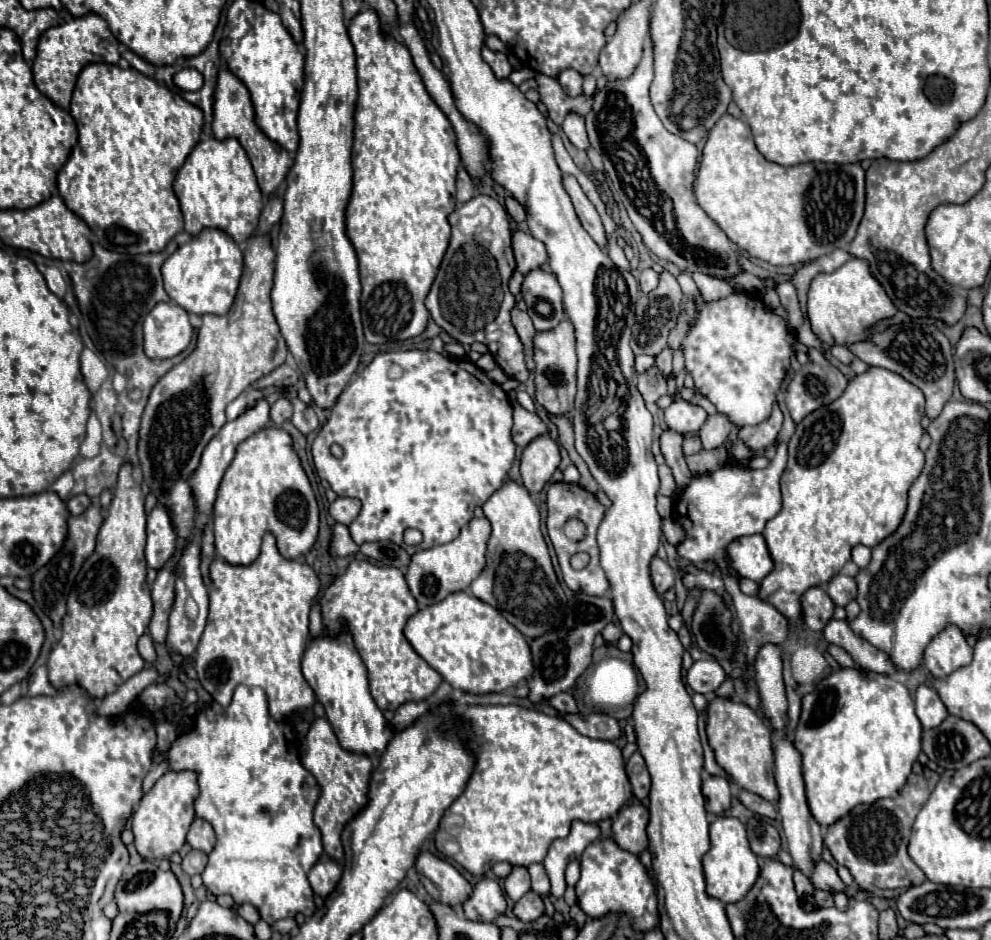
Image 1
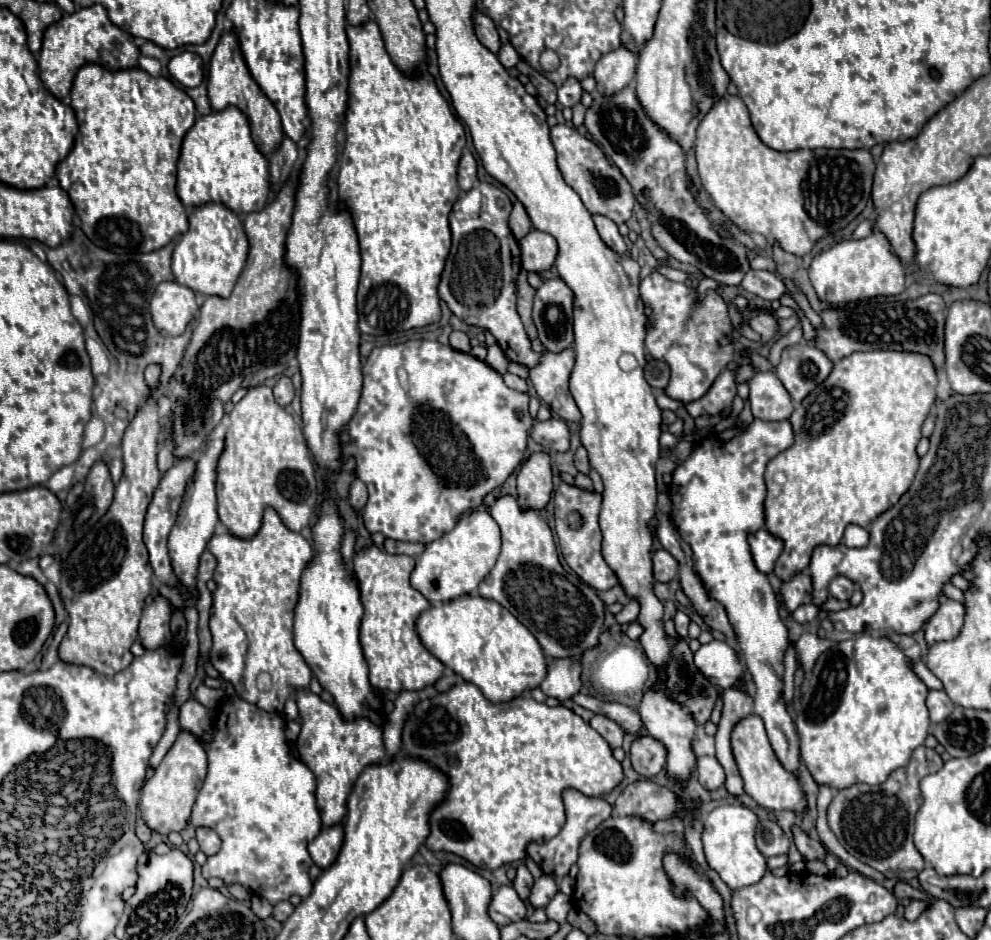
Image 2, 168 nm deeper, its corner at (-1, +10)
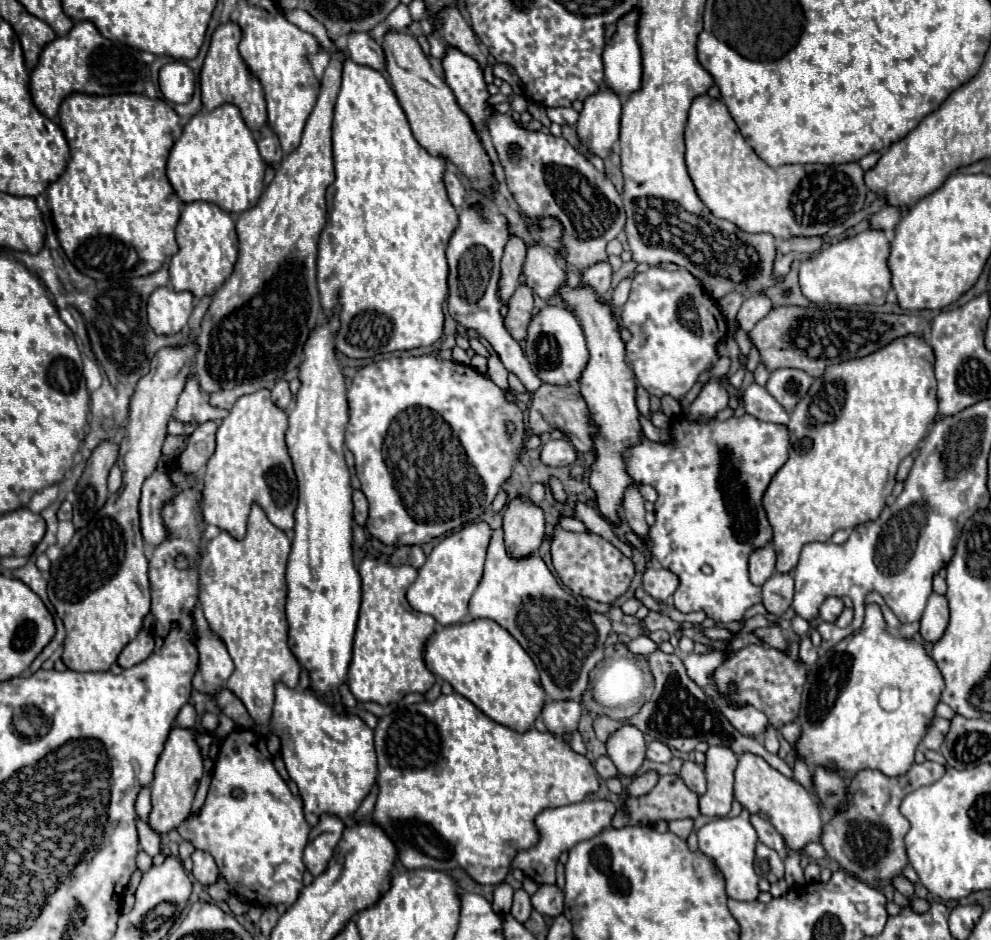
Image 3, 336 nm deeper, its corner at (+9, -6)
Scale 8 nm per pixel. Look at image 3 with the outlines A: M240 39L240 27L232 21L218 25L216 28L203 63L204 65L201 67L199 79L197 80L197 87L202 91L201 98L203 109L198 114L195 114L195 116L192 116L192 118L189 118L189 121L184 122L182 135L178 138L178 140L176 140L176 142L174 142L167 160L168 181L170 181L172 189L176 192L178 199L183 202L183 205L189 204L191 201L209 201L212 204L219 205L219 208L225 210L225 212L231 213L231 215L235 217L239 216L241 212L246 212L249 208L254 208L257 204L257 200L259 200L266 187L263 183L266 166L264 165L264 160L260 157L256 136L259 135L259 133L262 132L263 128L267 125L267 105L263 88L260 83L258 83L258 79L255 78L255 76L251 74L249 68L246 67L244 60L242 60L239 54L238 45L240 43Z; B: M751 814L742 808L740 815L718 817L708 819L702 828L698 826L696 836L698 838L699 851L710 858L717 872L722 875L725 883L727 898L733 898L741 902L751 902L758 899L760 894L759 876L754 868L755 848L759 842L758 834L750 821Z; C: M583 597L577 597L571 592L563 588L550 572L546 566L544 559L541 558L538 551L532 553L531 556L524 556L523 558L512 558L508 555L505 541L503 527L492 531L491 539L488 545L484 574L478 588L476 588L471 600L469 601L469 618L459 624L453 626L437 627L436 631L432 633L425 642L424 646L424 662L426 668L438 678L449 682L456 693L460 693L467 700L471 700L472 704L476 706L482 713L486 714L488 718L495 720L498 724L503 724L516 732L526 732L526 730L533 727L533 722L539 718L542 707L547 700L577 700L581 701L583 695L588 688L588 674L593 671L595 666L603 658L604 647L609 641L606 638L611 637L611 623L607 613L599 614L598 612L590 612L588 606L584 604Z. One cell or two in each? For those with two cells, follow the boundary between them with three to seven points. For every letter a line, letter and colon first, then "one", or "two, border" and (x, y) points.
A: two, border (203, 109), (209, 111), (224, 103), (231, 103), (255, 136)
B: one
C: two, border (469, 617), (493, 619), (517, 641), (535, 665), (547, 699)

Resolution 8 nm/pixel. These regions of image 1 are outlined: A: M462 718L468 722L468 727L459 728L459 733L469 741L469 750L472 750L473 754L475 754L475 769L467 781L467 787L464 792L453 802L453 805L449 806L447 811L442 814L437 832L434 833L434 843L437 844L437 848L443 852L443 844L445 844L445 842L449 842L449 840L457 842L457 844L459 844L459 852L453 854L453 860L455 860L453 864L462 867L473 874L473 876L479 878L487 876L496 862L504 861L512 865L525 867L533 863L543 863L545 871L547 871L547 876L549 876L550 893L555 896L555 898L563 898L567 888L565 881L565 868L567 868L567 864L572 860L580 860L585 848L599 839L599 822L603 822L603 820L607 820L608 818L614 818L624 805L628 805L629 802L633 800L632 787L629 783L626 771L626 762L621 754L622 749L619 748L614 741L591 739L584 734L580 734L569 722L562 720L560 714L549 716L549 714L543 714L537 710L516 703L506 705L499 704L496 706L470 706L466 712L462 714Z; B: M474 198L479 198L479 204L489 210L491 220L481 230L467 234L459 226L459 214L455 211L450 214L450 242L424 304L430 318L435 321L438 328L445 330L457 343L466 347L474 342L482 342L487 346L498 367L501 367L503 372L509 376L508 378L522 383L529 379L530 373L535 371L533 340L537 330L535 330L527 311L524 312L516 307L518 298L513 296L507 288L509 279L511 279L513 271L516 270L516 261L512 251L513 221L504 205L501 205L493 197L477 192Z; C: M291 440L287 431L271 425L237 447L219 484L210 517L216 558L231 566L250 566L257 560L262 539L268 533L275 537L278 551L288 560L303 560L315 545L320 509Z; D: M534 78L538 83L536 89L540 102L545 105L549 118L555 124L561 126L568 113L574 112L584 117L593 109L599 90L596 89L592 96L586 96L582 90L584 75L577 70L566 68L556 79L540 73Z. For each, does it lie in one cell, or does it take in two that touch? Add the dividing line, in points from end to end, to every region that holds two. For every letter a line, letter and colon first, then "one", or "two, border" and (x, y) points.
A: two, border (597, 824), (575, 820), (570, 825), (568, 833), (558, 837), (548, 847), (543, 862)
B: two, border (515, 307), (511, 309), (509, 317), (523, 346), (524, 364), (530, 372)
C: one
D: two, border (556, 79), (560, 87), (569, 96), (576, 96), (582, 93)

